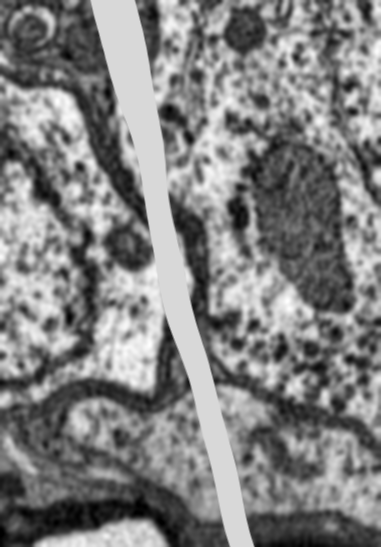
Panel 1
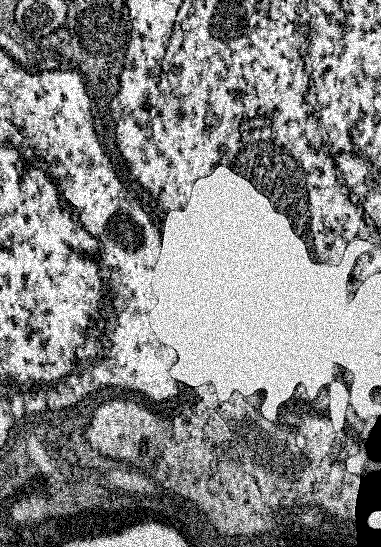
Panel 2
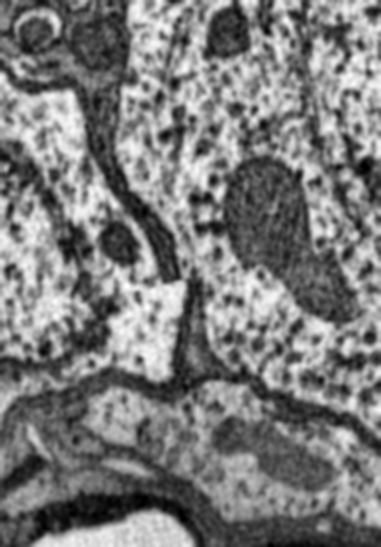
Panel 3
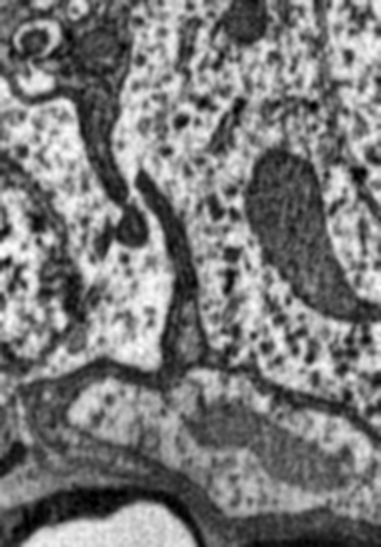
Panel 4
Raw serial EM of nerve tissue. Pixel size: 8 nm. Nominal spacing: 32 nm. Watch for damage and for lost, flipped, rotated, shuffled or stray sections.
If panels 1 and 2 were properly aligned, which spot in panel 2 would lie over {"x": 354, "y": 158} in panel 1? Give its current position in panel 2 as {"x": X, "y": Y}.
{"x": 326, "y": 152}

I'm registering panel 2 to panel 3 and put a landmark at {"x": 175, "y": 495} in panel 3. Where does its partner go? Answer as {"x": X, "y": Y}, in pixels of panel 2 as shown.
{"x": 173, "y": 509}

